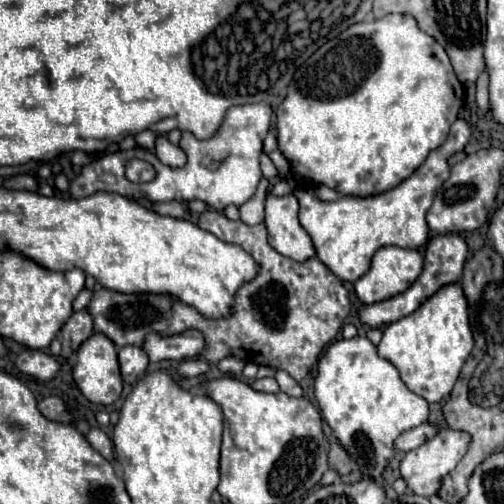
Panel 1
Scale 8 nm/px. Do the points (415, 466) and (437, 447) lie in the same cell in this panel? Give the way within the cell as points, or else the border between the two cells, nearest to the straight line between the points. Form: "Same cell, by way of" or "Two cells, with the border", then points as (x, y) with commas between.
Same cell, by way of (427, 460)

